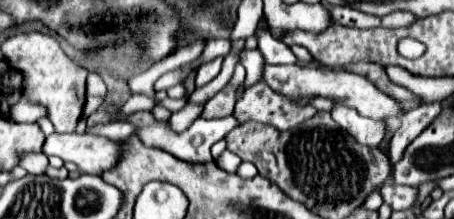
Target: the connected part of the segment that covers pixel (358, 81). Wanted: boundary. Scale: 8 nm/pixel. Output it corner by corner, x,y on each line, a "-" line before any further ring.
266,64
262,80
272,90
284,92
286,96
292,96
292,100
296,100
298,104
306,104
310,96
318,94
318,96
326,96
326,98
332,98
336,102
348,104
350,108
356,108
360,112
360,116
372,118
376,122
386,122
388,118
394,118
394,116
402,114
402,108
400,108
398,100
384,94
366,76
346,72
346,70
340,70
340,68
326,68
326,66
300,68
300,66
270,66
270,64

